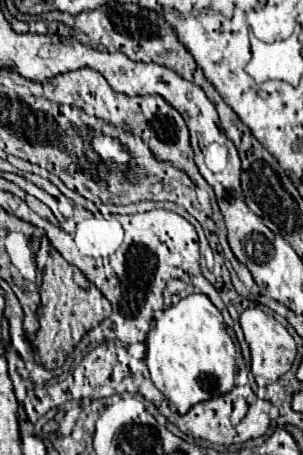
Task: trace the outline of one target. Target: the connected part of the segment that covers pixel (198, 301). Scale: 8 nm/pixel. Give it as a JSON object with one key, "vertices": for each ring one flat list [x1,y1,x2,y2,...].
{"vertices":[[191,294,167,308,147,334,145,364,157,390,185,414,191,406,231,392,235,386,235,344,223,326,213,302,203,294]]}

